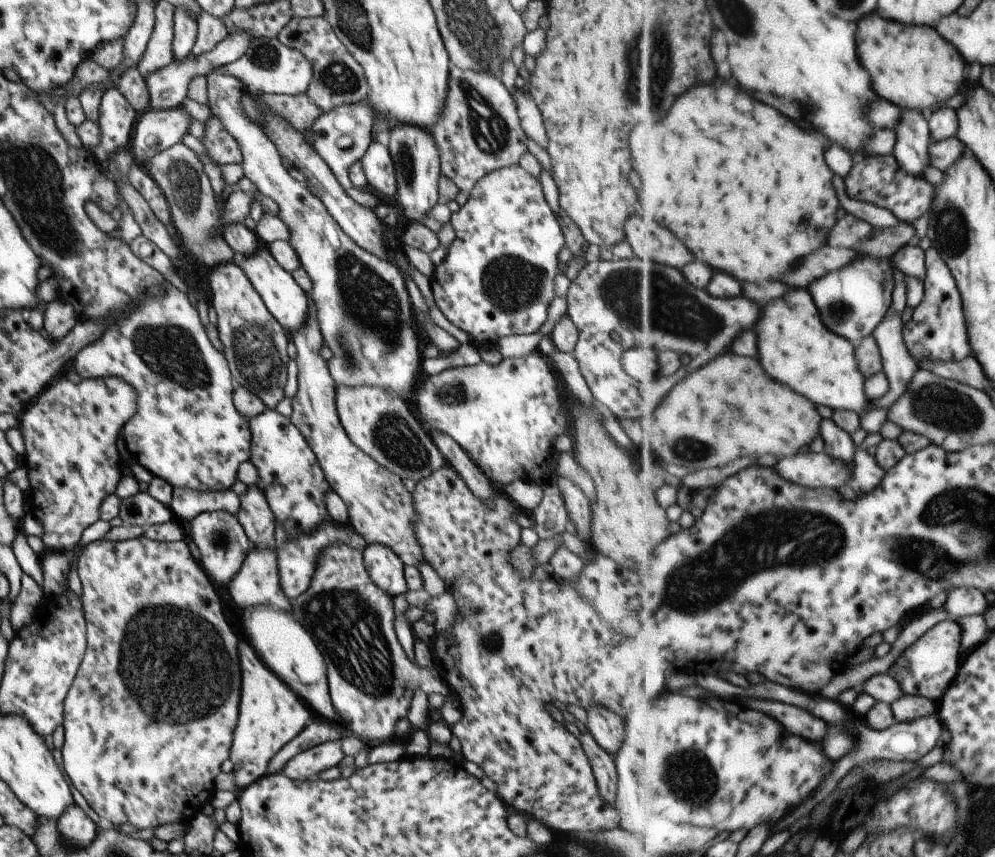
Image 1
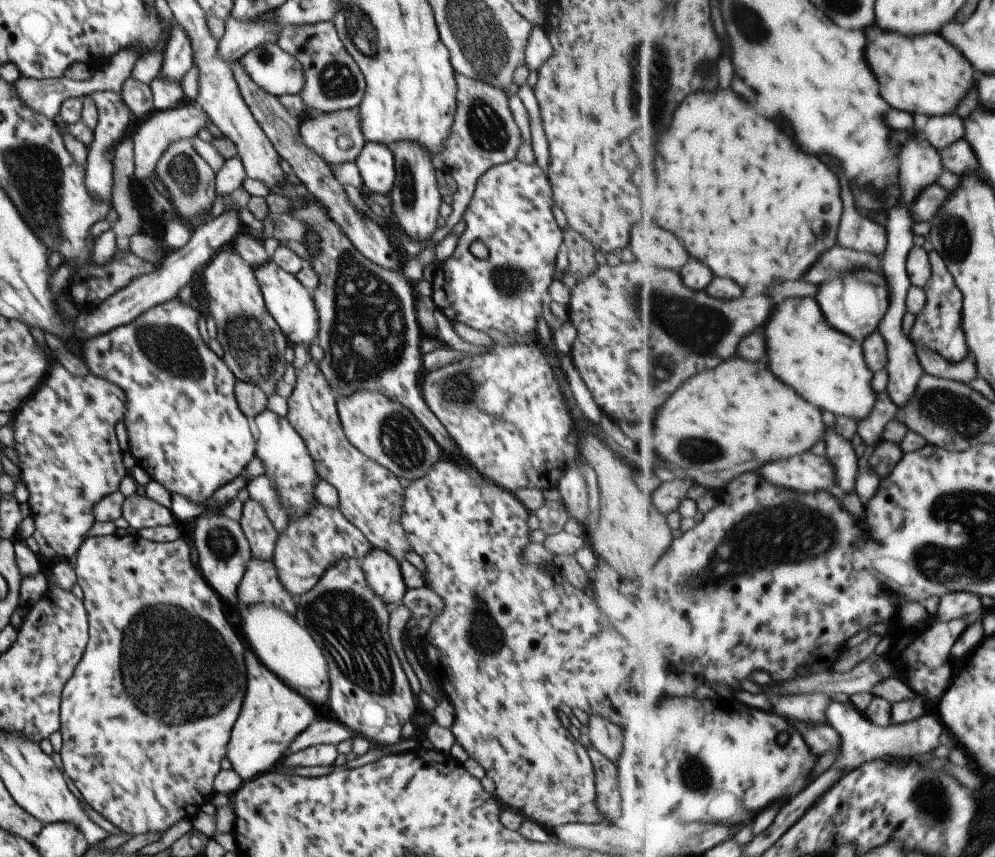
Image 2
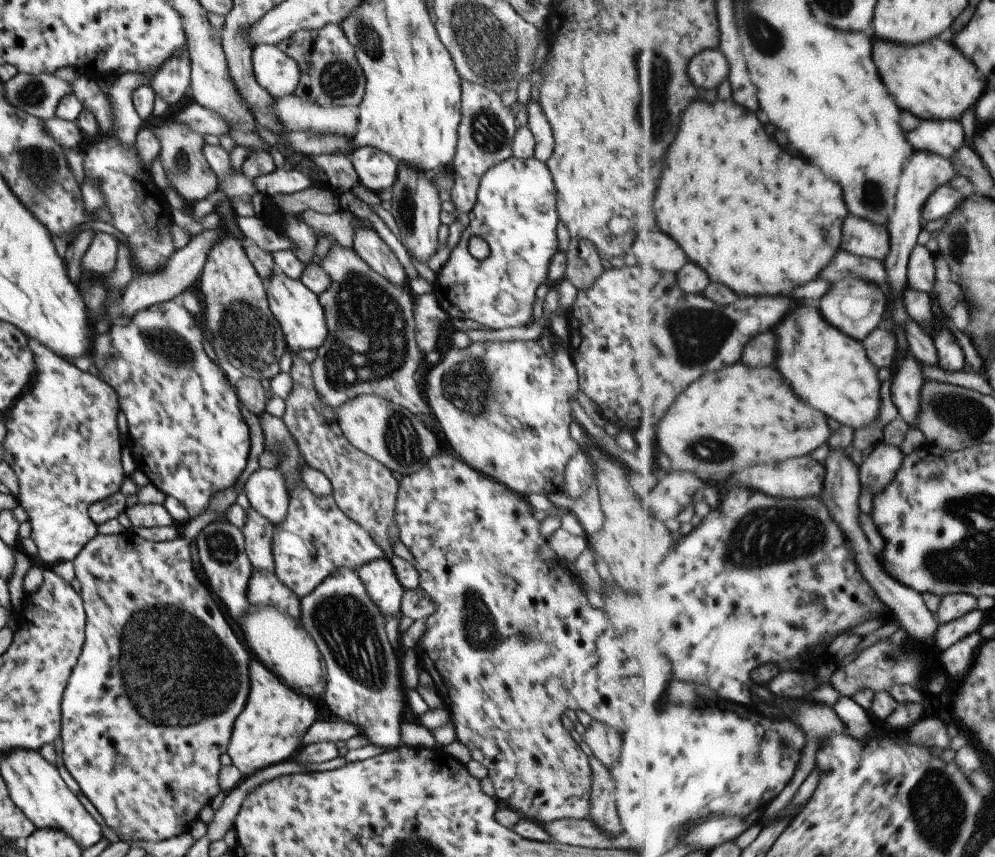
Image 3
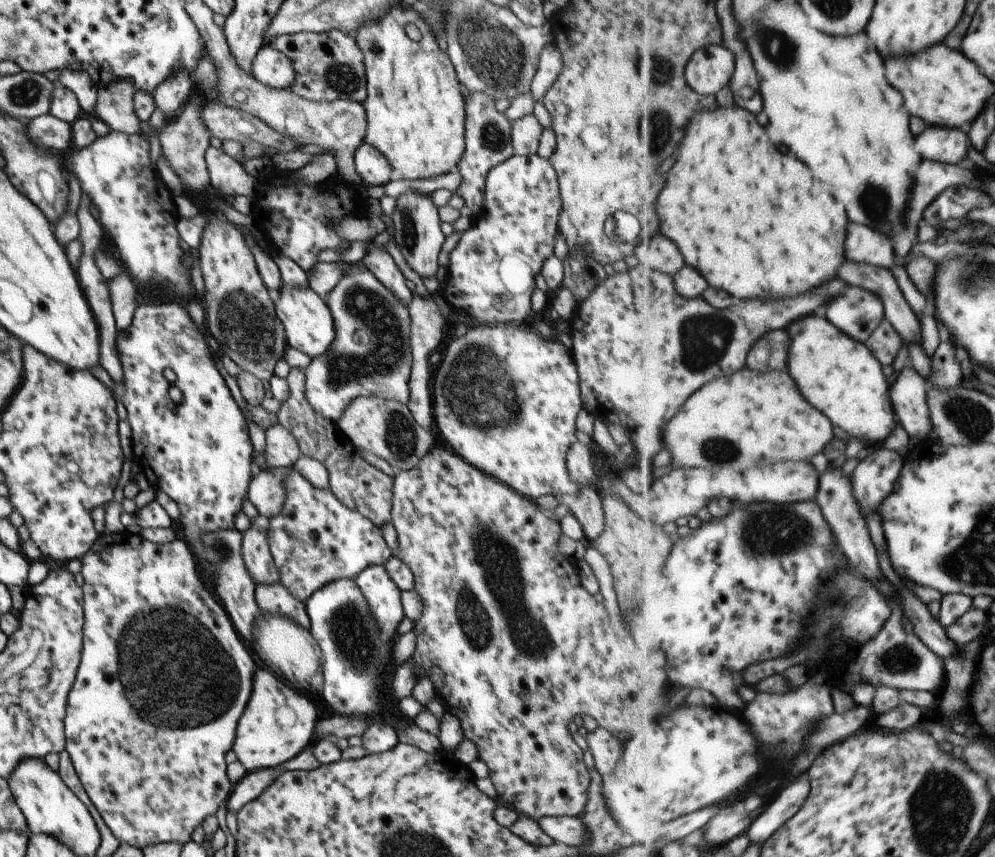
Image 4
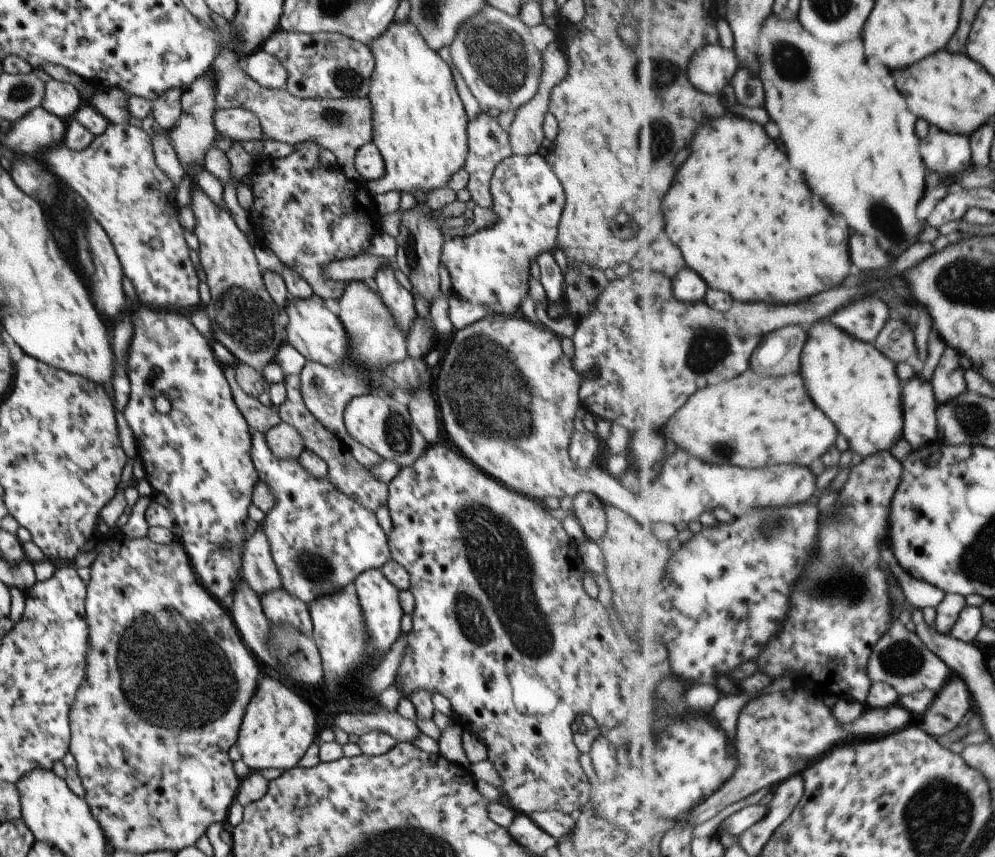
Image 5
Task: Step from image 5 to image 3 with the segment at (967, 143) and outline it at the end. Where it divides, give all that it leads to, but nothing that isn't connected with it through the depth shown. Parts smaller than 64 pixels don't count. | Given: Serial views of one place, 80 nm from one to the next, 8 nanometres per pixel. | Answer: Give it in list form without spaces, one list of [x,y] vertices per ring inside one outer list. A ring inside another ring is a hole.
[[[927,120],[909,132],[909,142],[917,150],[951,158],[965,144],[965,130],[959,120]]]

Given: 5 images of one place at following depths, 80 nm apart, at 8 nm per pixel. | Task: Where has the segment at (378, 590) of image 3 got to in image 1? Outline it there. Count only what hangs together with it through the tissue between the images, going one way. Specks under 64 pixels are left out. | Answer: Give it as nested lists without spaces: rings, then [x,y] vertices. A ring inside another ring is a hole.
[[[367,543],[362,550],[362,563],[374,585],[392,598],[407,591],[402,571],[404,564],[389,547]]]

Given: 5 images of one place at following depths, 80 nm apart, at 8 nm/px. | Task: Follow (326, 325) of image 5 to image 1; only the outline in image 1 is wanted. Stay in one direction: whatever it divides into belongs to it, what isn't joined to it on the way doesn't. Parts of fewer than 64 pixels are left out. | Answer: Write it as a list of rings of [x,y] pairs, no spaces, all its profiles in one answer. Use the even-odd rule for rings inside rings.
[[[260,245],[251,254],[245,255],[237,266],[245,273],[249,284],[260,296],[269,314],[272,314],[288,336],[296,333],[299,328],[304,327],[305,317],[308,315],[307,296],[297,286],[293,277],[273,260],[266,246]]]

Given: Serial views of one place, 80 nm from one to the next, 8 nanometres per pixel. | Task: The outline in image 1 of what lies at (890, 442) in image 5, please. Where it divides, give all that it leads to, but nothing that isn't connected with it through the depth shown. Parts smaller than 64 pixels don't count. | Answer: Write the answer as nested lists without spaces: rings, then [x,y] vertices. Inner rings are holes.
[[[789,290],[785,298],[765,306],[765,316],[757,324],[759,358],[775,380],[789,384],[795,392],[809,396],[815,404],[822,404],[832,411],[843,409],[861,414],[869,412],[871,401],[867,396],[867,377],[861,372],[856,348],[845,337],[825,328],[807,290]]]

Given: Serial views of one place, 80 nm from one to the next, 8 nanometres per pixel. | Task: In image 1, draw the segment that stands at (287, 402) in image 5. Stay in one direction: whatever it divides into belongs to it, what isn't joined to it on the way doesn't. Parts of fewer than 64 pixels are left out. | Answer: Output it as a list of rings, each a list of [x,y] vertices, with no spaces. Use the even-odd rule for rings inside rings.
[[[305,294],[308,315],[304,327],[288,336],[296,350],[294,359],[298,384],[297,392],[291,398],[290,421],[316,456],[328,485],[345,504],[349,526],[366,543],[384,544],[404,565],[415,567],[425,560],[414,537],[412,496],[401,485],[401,479],[396,474],[377,464],[346,437],[336,413],[335,384],[327,368],[328,362],[319,355],[319,348],[324,342],[316,319],[316,308],[309,294]]]

